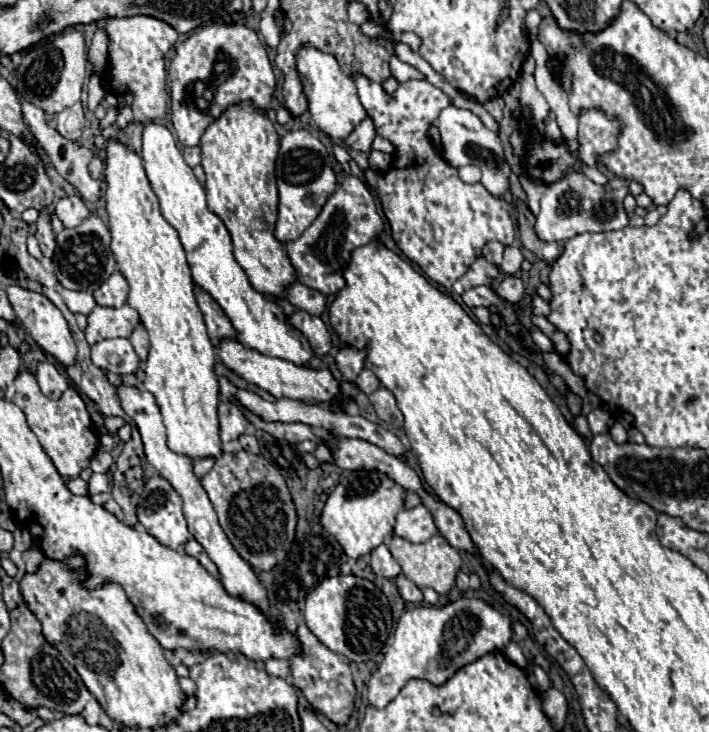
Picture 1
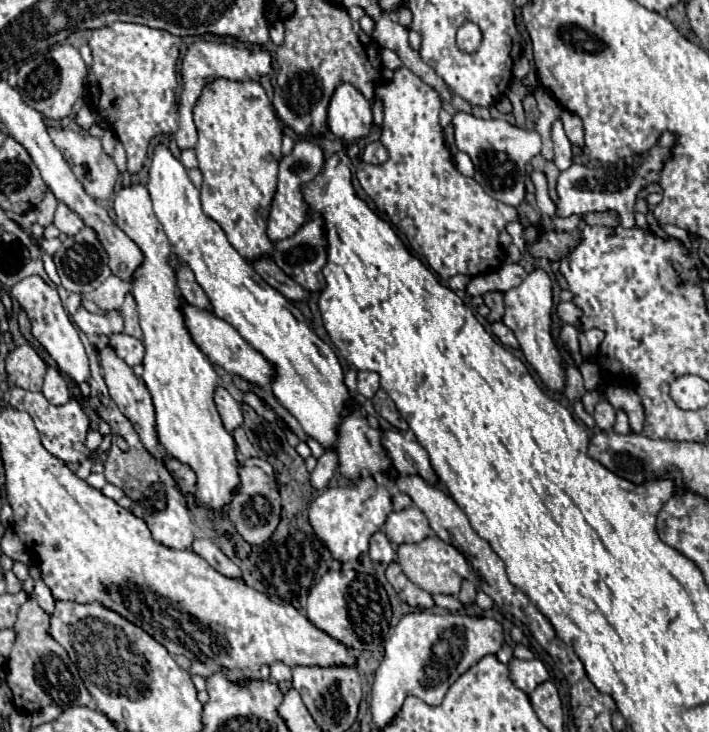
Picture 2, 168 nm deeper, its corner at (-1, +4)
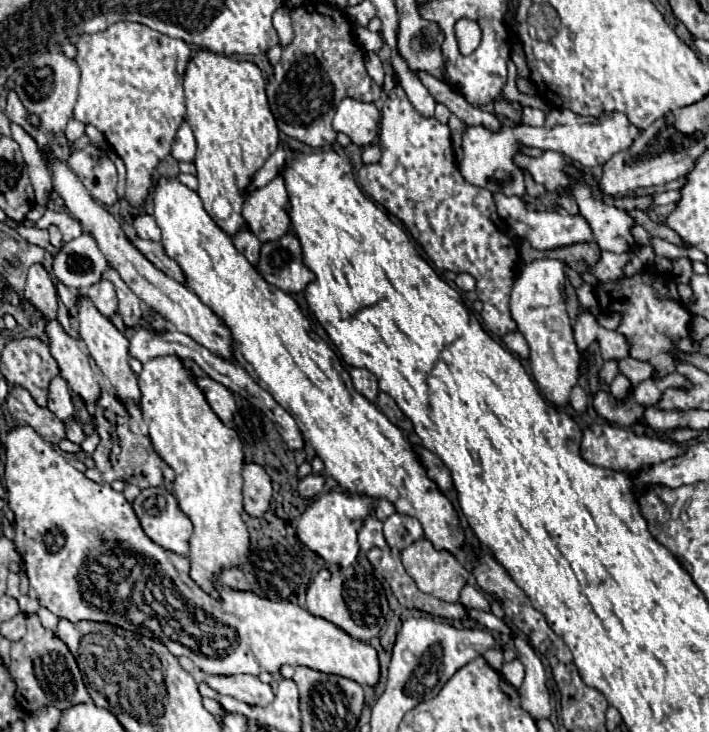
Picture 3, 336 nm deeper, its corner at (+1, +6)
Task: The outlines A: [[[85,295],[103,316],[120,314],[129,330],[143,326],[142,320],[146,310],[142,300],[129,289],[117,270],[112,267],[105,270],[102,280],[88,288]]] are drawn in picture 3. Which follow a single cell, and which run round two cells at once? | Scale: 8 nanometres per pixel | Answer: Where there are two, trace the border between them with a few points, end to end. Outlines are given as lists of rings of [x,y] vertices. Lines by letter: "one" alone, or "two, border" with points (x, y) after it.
A: two, border (102, 279), (106, 278), (114, 287), (118, 312)

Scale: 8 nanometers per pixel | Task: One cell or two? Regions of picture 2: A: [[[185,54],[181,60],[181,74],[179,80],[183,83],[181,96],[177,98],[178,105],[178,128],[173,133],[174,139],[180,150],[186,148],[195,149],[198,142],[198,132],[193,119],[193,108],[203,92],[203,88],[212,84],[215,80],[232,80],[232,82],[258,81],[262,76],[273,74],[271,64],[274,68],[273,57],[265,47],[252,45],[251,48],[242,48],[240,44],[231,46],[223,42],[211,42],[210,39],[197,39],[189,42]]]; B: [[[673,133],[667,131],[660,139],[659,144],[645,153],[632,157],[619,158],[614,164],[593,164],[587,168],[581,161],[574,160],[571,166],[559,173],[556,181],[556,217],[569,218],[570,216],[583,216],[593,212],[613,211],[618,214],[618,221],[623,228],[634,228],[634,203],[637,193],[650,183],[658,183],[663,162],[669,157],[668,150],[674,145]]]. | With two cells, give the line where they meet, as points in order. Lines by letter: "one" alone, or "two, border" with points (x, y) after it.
A: one
B: one

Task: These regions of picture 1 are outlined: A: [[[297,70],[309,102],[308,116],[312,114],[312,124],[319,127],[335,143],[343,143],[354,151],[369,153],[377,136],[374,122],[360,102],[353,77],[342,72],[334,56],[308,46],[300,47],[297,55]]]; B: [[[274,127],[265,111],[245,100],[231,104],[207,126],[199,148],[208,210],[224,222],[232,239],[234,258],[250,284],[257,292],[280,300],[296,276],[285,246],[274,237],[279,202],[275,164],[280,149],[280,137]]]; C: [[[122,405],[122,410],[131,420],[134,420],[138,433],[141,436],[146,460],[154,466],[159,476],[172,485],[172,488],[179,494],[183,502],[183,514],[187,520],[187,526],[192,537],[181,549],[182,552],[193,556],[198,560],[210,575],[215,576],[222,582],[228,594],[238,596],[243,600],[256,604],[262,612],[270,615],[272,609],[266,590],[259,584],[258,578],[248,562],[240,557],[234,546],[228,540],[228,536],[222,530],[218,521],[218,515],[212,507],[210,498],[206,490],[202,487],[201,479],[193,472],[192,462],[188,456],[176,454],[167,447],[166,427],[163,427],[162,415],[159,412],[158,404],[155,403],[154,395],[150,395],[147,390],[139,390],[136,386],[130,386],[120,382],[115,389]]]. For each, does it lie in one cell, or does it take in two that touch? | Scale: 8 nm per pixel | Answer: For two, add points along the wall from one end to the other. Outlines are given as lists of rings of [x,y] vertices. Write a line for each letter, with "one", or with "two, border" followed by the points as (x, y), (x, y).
A: two, border (367, 117), (354, 129), (343, 142)
B: one
C: two, border (192, 537), (201, 545), (216, 566), (219, 578)

